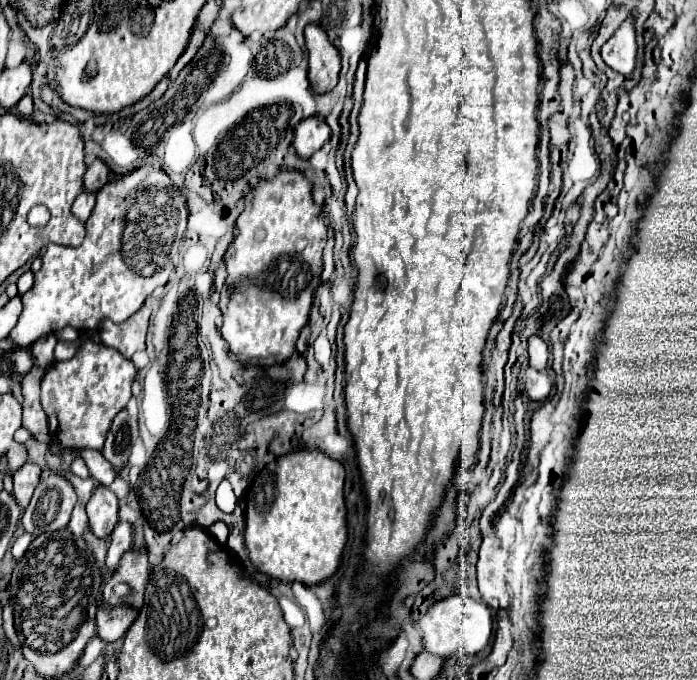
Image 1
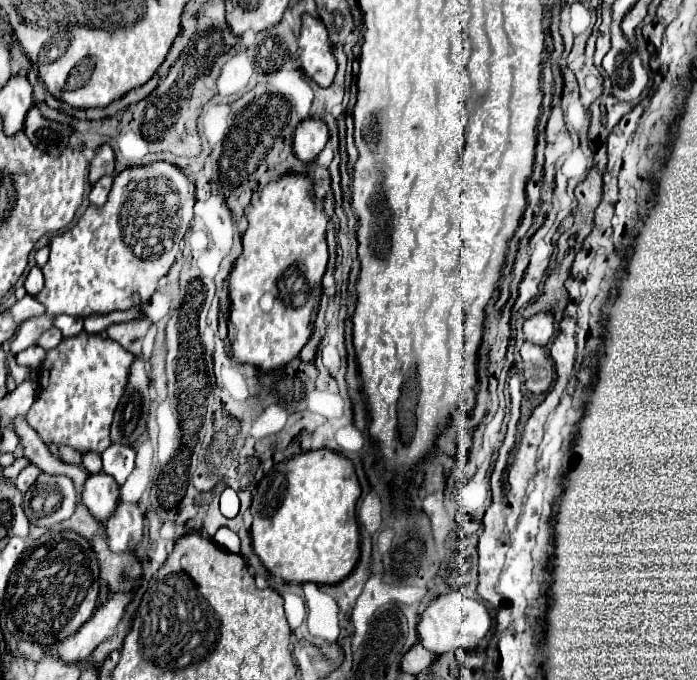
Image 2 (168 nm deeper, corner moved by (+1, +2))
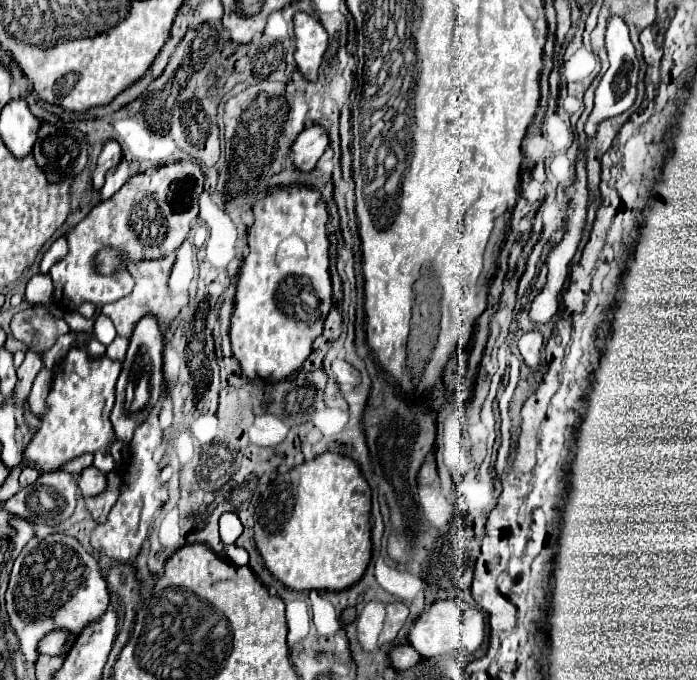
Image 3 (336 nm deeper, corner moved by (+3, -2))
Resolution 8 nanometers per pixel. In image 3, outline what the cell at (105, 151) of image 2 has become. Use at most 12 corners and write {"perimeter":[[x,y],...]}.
{"perimeter":[[108,140],[92,172],[92,188],[100,190],[104,174],[118,166],[122,154],[116,140]]}

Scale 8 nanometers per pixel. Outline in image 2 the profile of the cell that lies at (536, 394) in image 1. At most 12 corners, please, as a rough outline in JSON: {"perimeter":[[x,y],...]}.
{"perimeter":[[524,340],[524,382],[534,394],[546,392],[554,366],[544,346]]}

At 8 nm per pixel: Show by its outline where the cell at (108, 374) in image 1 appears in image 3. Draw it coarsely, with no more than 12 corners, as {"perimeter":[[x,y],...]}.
{"perimeter":[[70,348],[24,458],[50,472],[114,440],[122,362]]}

